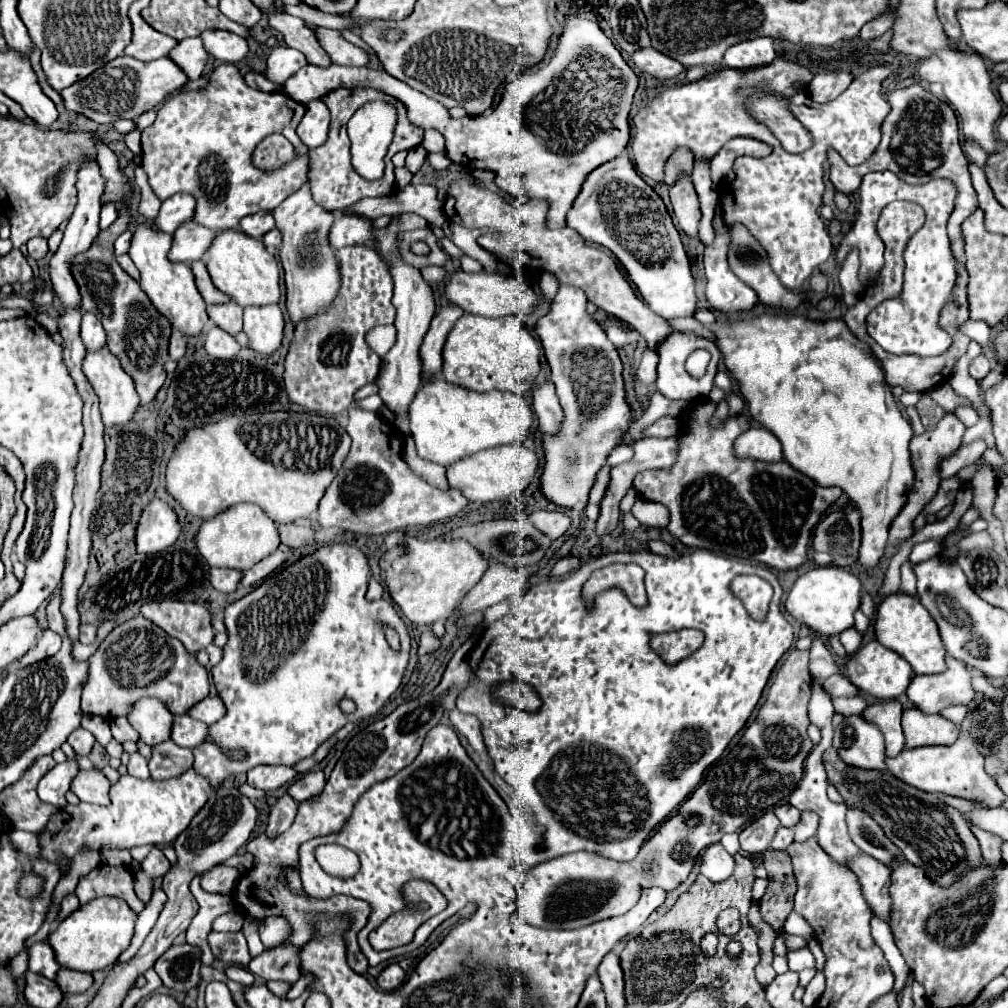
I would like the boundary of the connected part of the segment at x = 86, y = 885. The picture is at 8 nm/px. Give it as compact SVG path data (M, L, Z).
M100 863L86 877L78 881L76 895L80 903L88 903L96 897L118 897L126 899L128 907L138 915L144 909L144 903L134 893L134 875L126 866L110 866Z

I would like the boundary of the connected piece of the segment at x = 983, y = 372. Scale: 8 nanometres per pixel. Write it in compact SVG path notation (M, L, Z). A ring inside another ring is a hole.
M978 355L978 357L972 359L972 363L970 363L970 375L972 375L974 379L986 377L988 371L990 371L990 363L988 363L988 359L986 359L984 355Z

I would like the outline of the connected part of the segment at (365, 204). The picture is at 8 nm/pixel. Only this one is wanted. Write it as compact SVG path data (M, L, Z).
M428 183L406 185L398 189L398 195L392 193L388 197L368 197L354 203L350 209L344 209L356 215L364 215L368 219L378 219L382 215L402 215L402 213L416 213L424 217L428 223L442 227L446 215L442 211L442 203L436 199L436 187Z

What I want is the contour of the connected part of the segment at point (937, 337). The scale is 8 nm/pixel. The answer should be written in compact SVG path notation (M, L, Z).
M880 171L880 173L868 173L864 177L864 183L860 185L860 209L858 209L858 219L854 221L854 227L848 231L846 239L842 241L838 249L838 263L844 261L848 255L850 247L860 249L860 271L858 277L864 285L872 283L882 269L882 255L884 247L882 240L876 233L876 221L880 211L892 203L892 201L914 201L926 211L926 223L920 228L919 234L913 236L904 251L904 287L902 293L882 301L868 317L868 333L870 337L888 353L894 355L918 355L918 357L934 357L946 351L952 343L950 335L942 329L938 329L938 313L946 305L946 301L952 297L952 287L956 281L956 261L950 251L948 243L948 233L946 233L946 223L950 217L950 211L954 209L954 197L956 197L956 187L948 183L948 179L934 179L926 185L908 185L902 179L898 179L890 171Z

